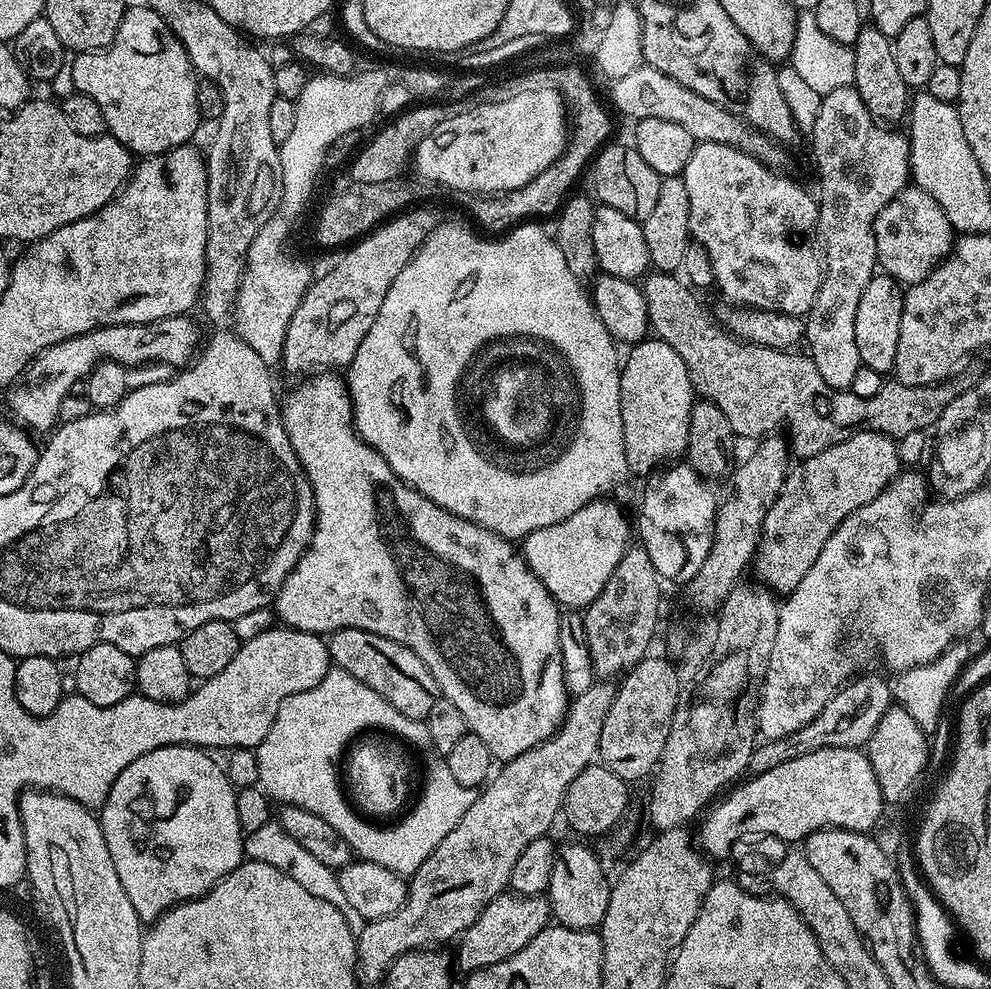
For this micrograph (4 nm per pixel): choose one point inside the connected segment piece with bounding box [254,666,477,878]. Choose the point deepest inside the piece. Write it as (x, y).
(295, 759)

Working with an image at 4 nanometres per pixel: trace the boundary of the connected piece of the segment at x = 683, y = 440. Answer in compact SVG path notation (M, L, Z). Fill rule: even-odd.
M645 338L631 345L627 352L620 370L624 453L629 469L644 476L659 464L667 465L687 453L694 391L686 364L673 346L659 338Z

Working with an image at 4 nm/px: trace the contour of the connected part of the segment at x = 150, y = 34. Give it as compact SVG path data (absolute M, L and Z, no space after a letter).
M125 7L118 34L110 41L108 47L99 52L73 55L70 60L70 72L71 68L71 87L83 96L89 96L94 98L94 102L98 102L107 135L122 142L128 147L129 152L137 157L163 156L171 148L182 147L193 139L191 136L195 134L196 127L202 124L196 97L197 73L182 42L178 42L170 26L166 26L164 19L153 8Z

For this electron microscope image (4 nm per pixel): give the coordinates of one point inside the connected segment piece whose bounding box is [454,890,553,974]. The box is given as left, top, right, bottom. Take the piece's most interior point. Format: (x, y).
(508, 922)

